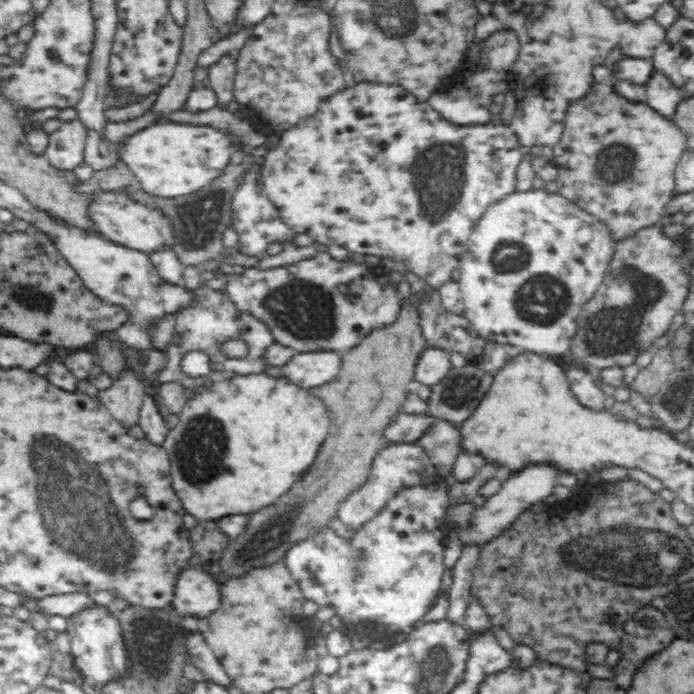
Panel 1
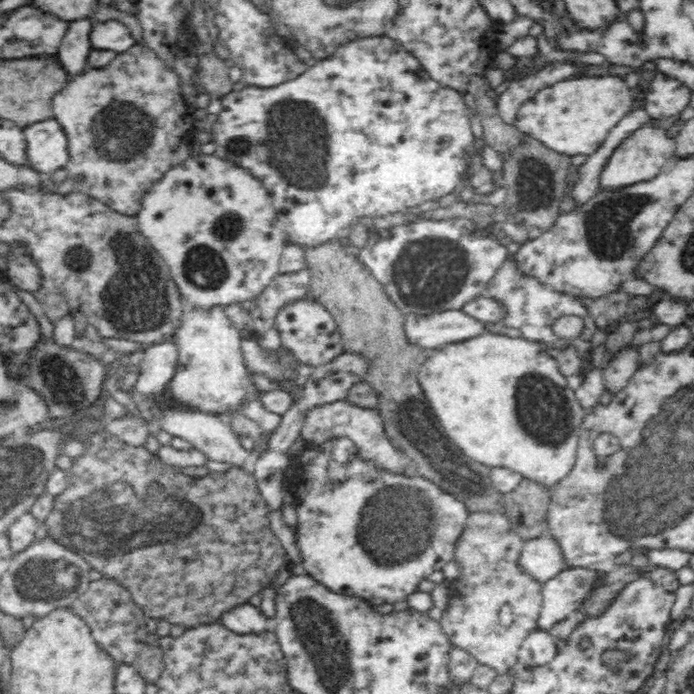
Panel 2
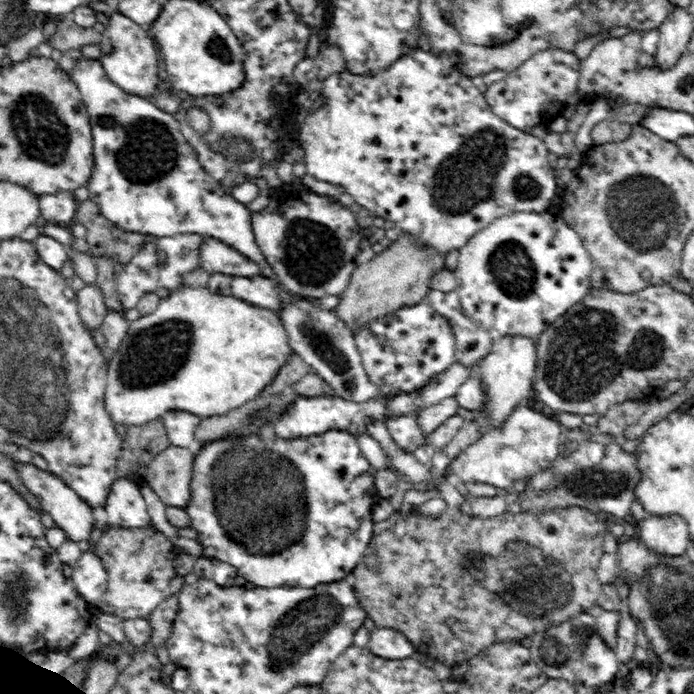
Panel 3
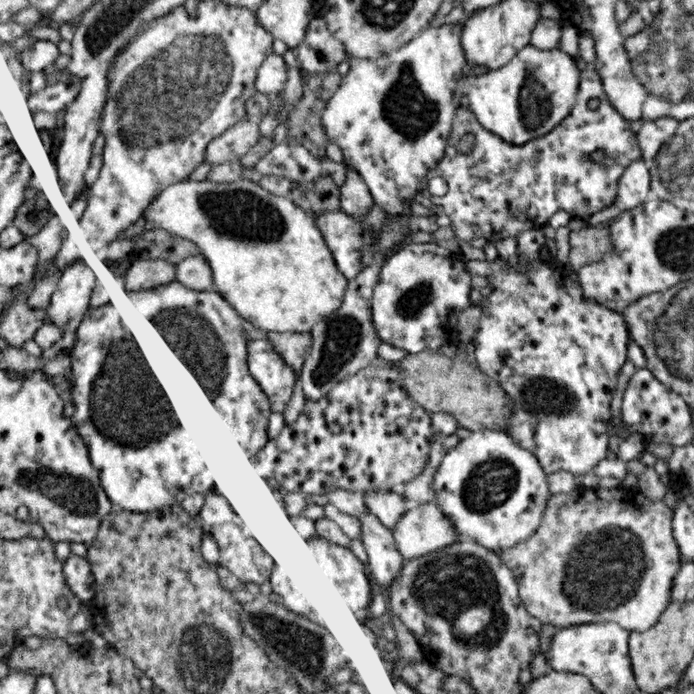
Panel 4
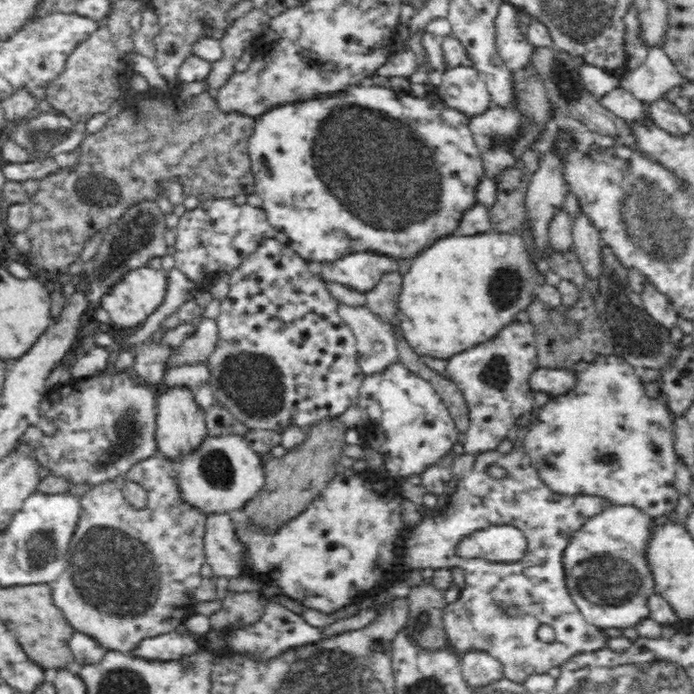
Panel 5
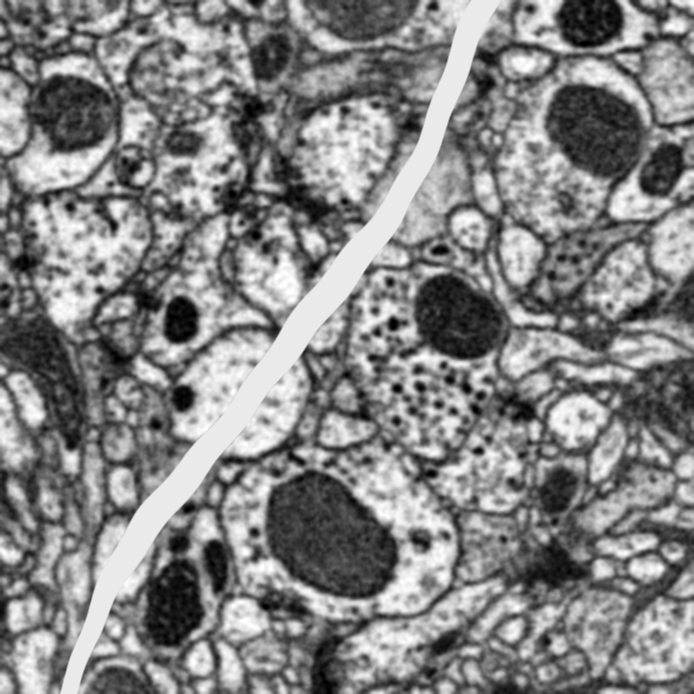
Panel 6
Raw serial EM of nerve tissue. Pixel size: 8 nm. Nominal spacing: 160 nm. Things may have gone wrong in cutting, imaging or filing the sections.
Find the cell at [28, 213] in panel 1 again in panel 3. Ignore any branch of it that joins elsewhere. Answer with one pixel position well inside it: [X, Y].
[147, 180]

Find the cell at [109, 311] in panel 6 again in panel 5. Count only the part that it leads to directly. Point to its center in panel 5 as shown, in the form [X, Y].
[553, 381]

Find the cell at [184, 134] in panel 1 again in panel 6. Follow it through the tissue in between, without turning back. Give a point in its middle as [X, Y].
[75, 112]

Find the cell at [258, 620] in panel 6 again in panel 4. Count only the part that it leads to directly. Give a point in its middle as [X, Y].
[68, 303]

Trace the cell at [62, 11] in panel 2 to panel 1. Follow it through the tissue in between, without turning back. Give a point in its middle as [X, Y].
[557, 58]

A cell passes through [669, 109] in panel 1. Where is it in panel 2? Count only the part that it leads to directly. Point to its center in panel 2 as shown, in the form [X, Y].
[72, 53]

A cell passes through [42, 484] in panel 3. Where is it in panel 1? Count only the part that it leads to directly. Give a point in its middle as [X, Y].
[201, 655]

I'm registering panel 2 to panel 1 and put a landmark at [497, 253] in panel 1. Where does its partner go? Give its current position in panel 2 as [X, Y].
[243, 214]

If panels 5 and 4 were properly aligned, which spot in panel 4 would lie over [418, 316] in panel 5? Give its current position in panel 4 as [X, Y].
[306, 309]

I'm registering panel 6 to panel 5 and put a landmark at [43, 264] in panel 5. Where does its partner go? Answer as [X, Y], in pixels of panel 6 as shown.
[660, 440]

